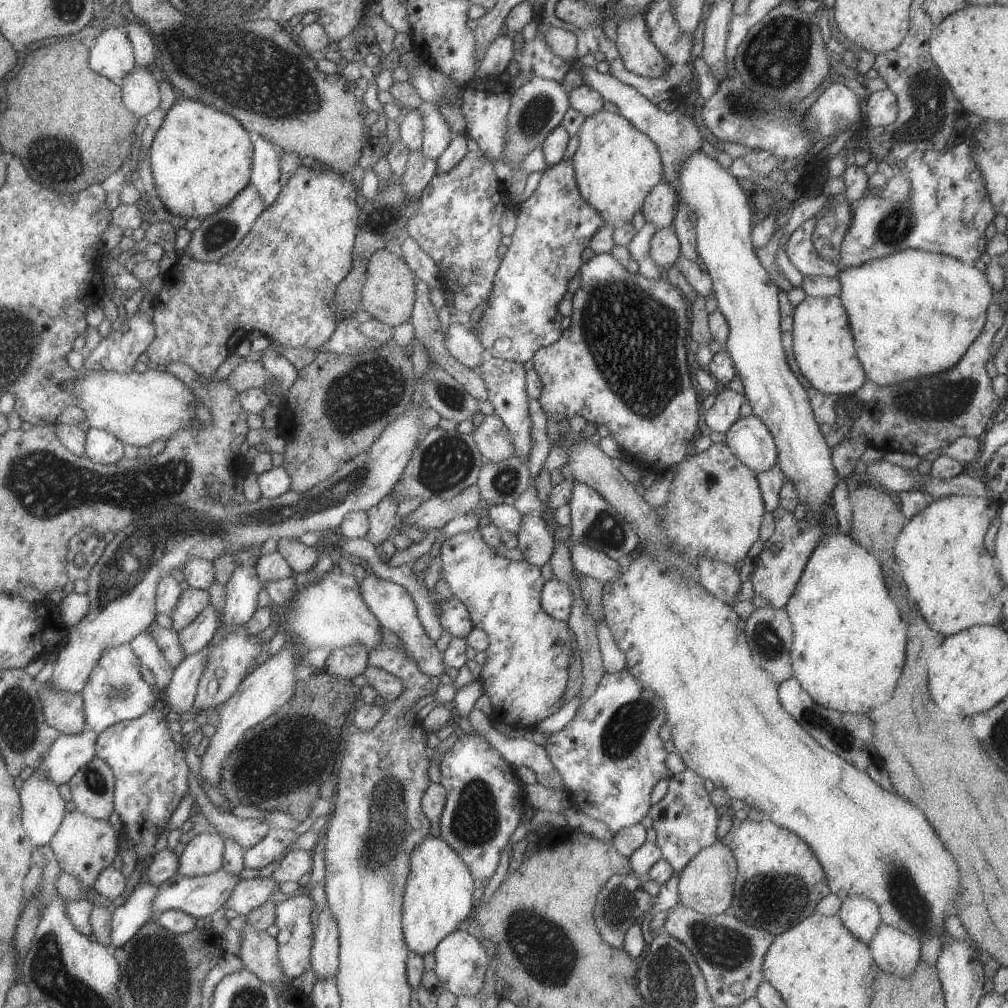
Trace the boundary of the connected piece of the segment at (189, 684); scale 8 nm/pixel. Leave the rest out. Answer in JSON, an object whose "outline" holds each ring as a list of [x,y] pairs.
{"outline":[[[208,644],[199,652],[183,657],[172,672],[171,682],[161,695],[161,704],[181,716],[193,708],[196,686],[205,664]]]}

